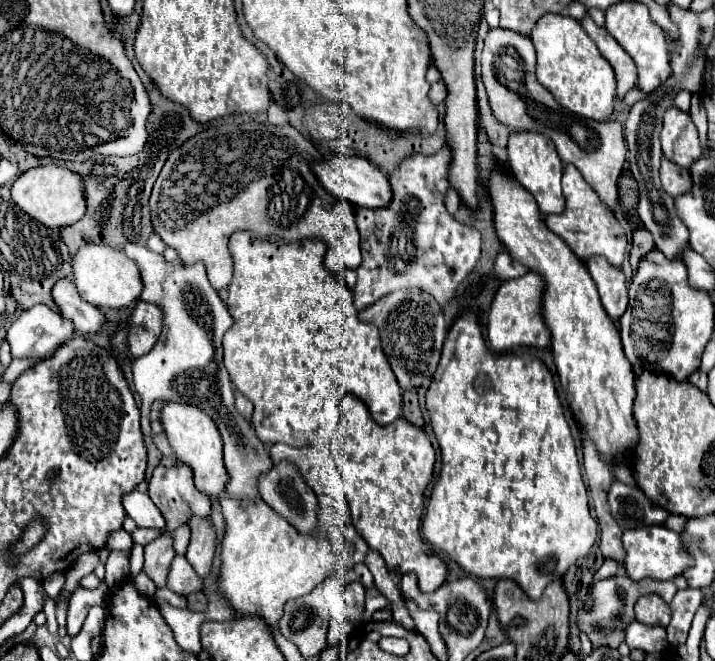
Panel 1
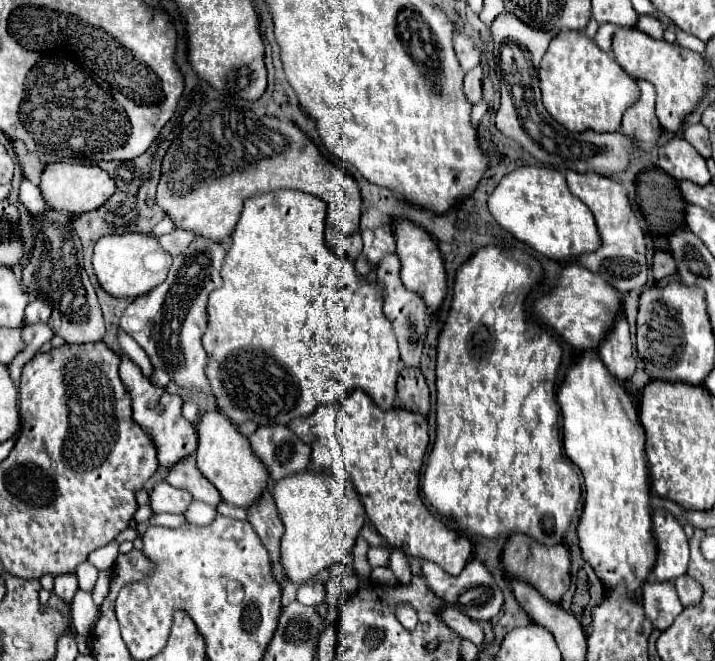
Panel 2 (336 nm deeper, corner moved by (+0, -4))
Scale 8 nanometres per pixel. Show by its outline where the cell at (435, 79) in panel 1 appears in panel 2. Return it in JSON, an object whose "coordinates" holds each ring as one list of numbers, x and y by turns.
{"coordinates":[[454,35,454,51,464,73,472,71,480,61,480,47,464,35]]}

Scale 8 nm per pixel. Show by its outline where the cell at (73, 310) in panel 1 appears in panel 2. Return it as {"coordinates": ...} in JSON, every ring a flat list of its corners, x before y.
{"coordinates":[[118,353,120,357,120,379,132,399,132,415,136,425,152,439,156,451,158,451,158,465,172,469,174,465,178,465,178,461,194,455,196,451,196,429,192,423,188,423,180,409,182,409,182,399,176,393,168,393,166,389,158,389,154,387,148,377,142,375,140,367,124,353]]}

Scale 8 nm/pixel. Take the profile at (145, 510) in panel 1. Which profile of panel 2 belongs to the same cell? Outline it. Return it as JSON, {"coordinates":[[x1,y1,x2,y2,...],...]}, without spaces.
{"coordinates":[[162,481,154,485,152,491,148,491,150,507,154,515,160,513,184,513,188,505,192,503,192,497,188,493,182,493,180,489,174,489,170,483]]}

